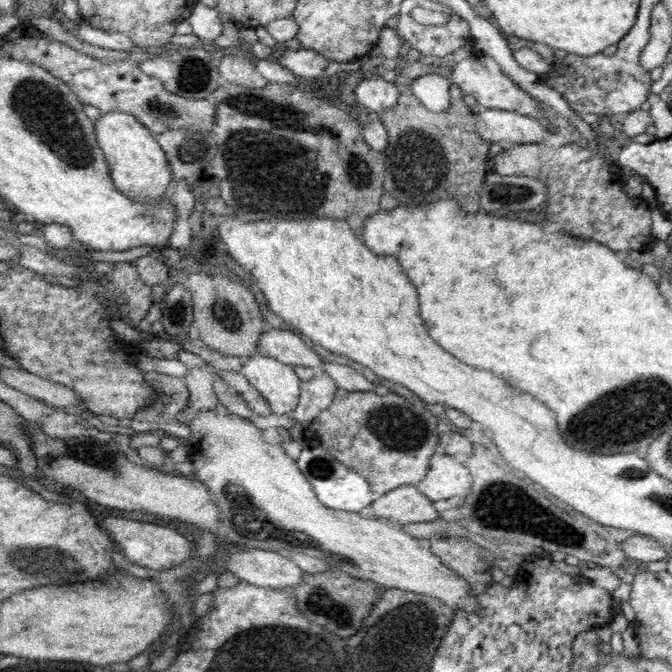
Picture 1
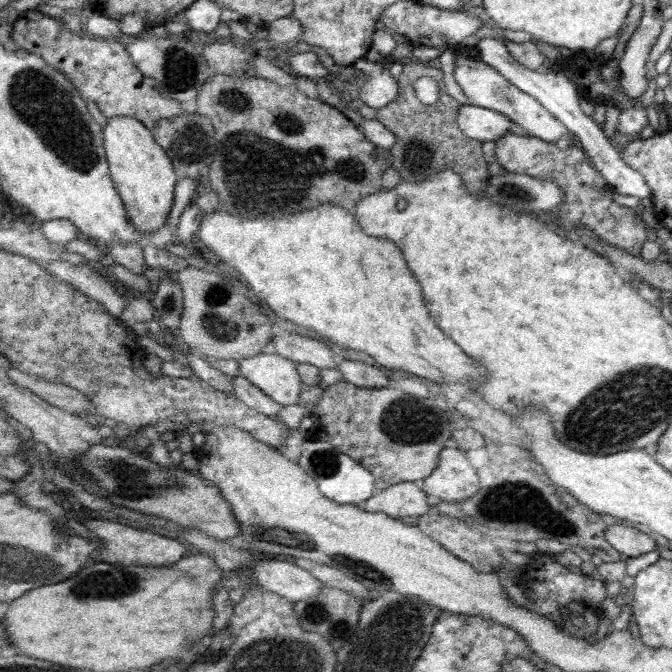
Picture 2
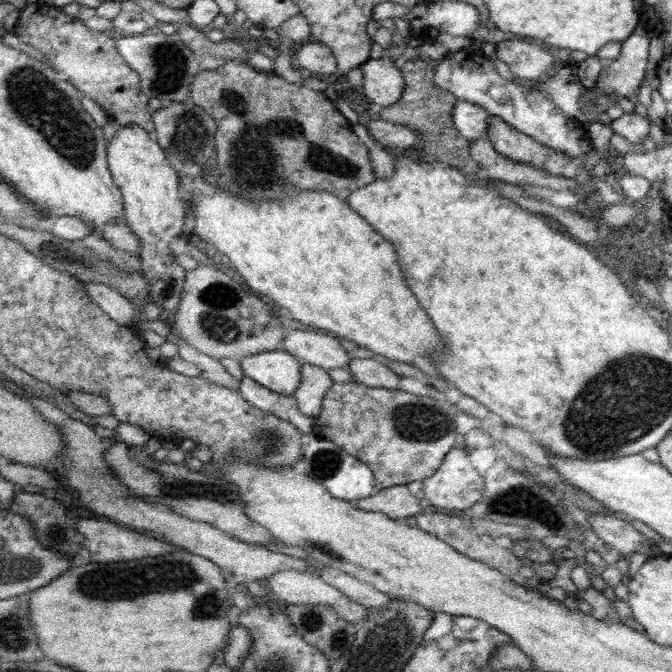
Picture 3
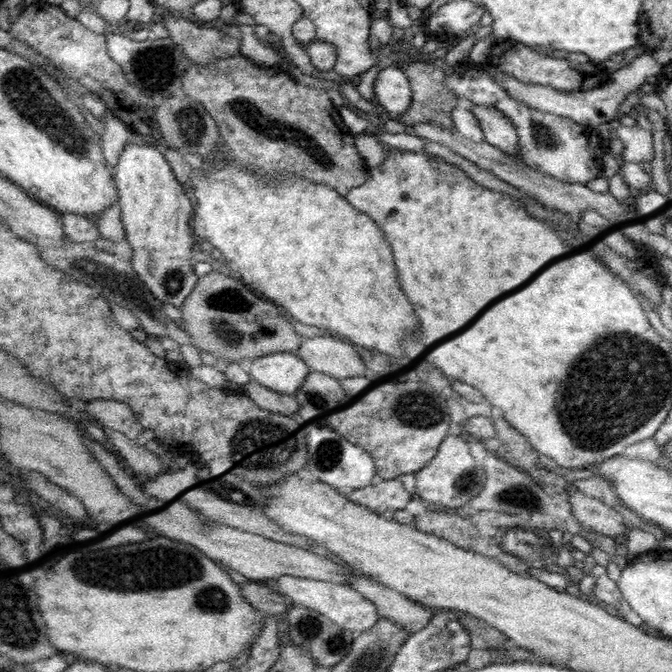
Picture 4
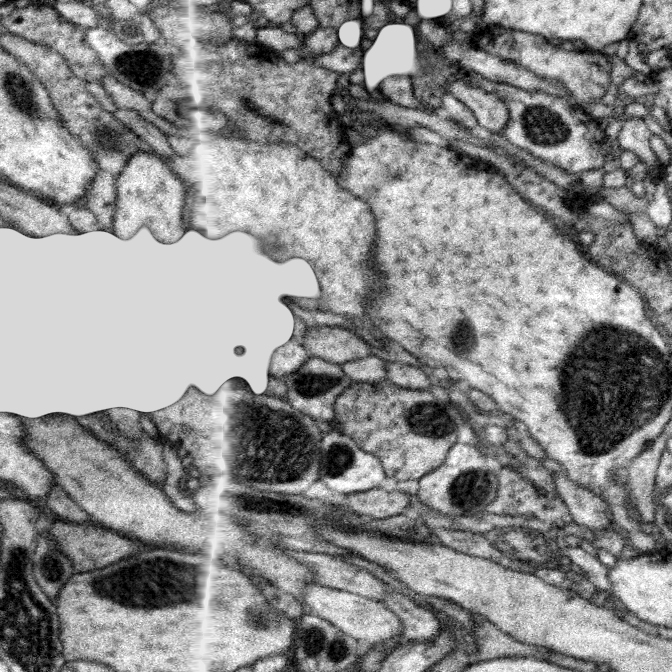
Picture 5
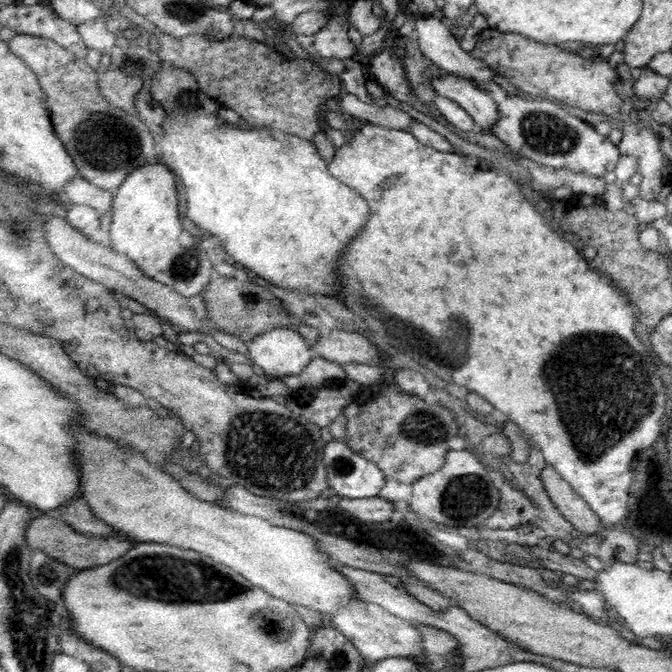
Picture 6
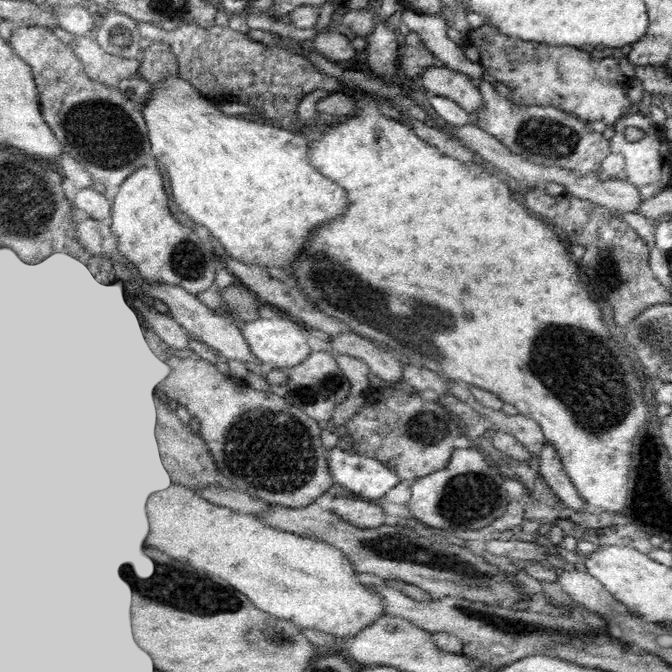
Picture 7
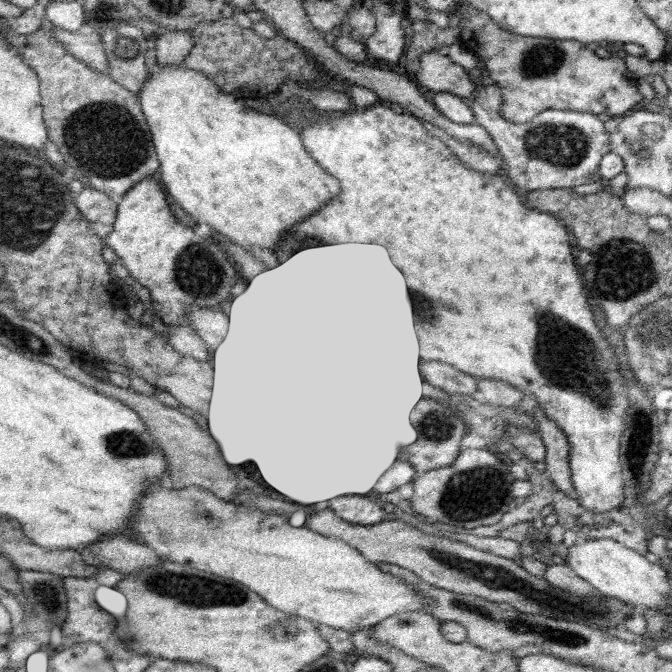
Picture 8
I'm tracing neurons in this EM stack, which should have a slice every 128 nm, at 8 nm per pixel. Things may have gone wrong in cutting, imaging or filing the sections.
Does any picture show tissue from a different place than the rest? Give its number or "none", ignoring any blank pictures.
none

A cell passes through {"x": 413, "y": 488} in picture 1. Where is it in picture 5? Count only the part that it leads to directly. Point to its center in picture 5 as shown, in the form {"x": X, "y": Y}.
{"x": 377, "y": 504}

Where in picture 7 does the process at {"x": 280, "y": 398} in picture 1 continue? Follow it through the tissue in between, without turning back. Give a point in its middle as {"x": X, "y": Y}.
{"x": 279, "y": 343}

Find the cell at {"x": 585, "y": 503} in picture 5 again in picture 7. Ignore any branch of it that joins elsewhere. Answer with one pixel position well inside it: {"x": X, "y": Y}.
{"x": 551, "y": 469}

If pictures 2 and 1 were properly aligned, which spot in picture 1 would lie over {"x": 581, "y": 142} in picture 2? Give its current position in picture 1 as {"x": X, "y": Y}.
{"x": 585, "y": 144}

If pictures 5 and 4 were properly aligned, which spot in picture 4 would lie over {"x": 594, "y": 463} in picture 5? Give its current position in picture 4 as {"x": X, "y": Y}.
{"x": 590, "y": 459}

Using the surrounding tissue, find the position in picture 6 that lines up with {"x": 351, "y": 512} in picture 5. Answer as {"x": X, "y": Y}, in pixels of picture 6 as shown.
{"x": 350, "y": 517}

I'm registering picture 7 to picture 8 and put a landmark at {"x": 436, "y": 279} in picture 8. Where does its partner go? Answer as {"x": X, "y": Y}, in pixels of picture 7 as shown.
{"x": 432, "y": 278}

